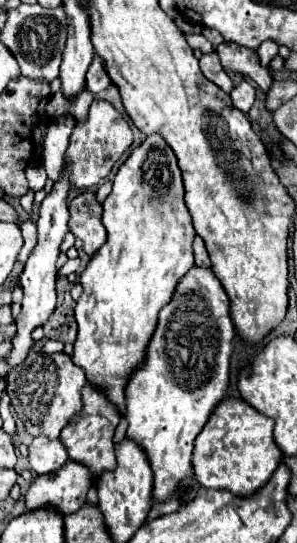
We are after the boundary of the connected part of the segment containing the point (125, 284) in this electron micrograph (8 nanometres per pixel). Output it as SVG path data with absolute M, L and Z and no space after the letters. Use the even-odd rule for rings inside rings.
M160 134L146 136L146 140L130 152L126 162L118 168L112 192L102 206L102 224L108 230L108 240L90 258L86 270L80 274L84 292L76 304L78 338L74 342L72 360L84 368L88 382L102 386L120 412L124 412L124 386L128 376L144 360L144 350L156 328L158 312L164 304L170 302L178 278L184 276L194 264L192 240L196 232L184 204L184 184L178 160Z

